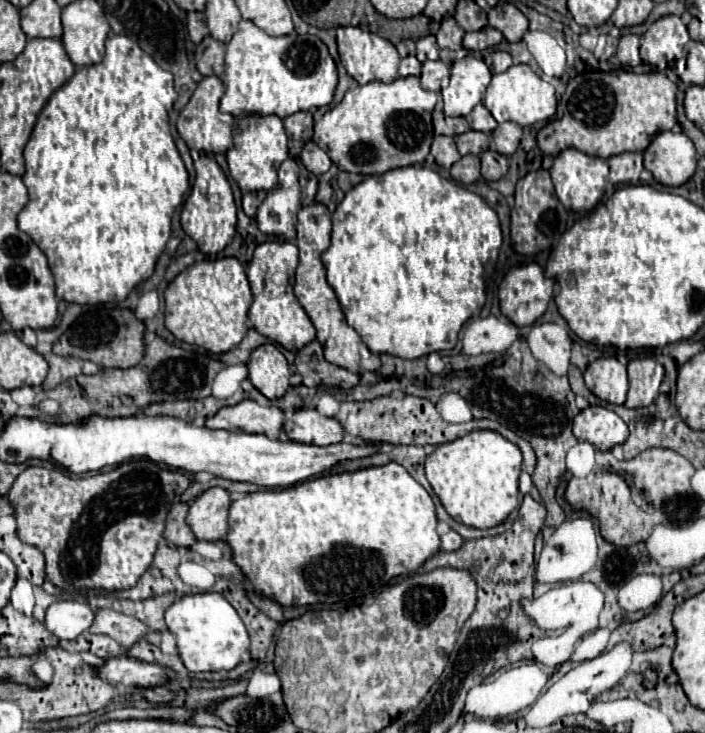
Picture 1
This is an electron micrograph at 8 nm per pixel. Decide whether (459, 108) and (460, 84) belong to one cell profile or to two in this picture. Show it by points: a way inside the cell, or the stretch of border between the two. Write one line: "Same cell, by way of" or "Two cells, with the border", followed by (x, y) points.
Same cell, by way of (462, 96)

